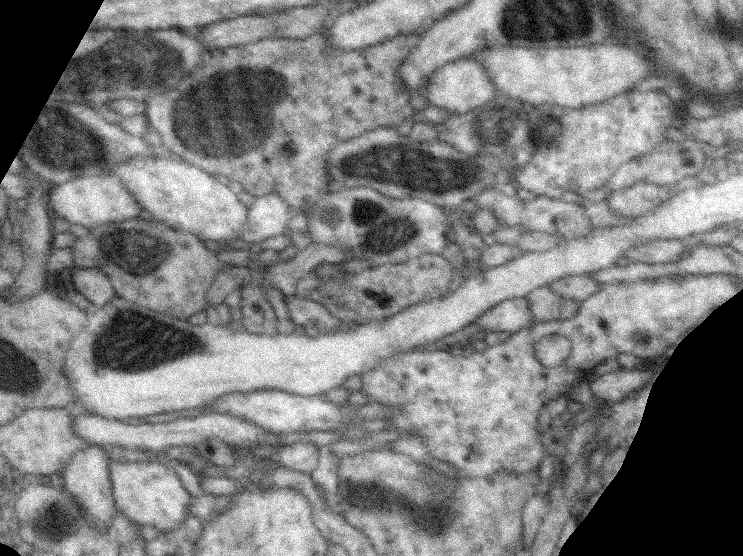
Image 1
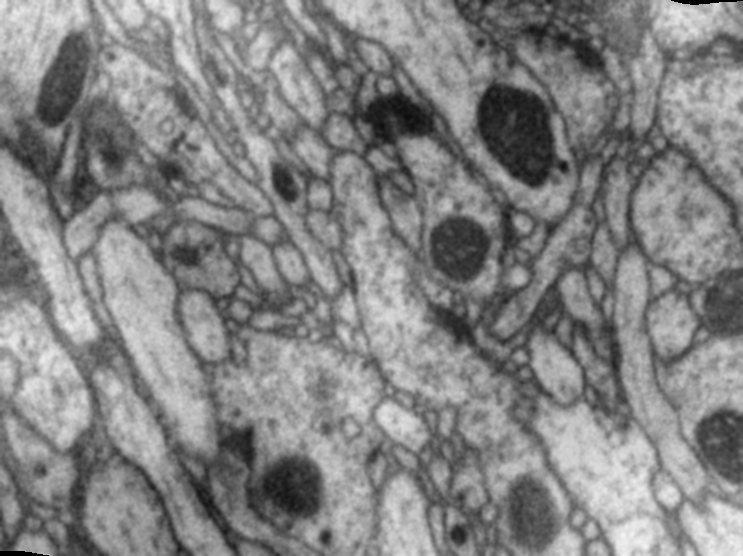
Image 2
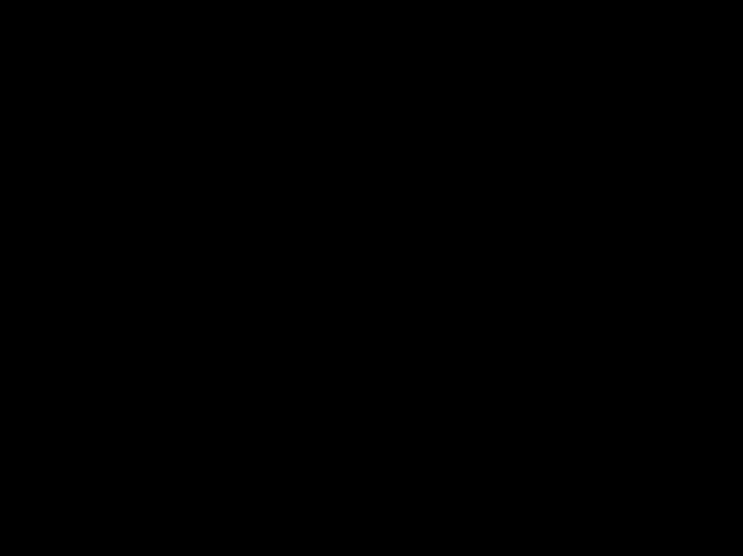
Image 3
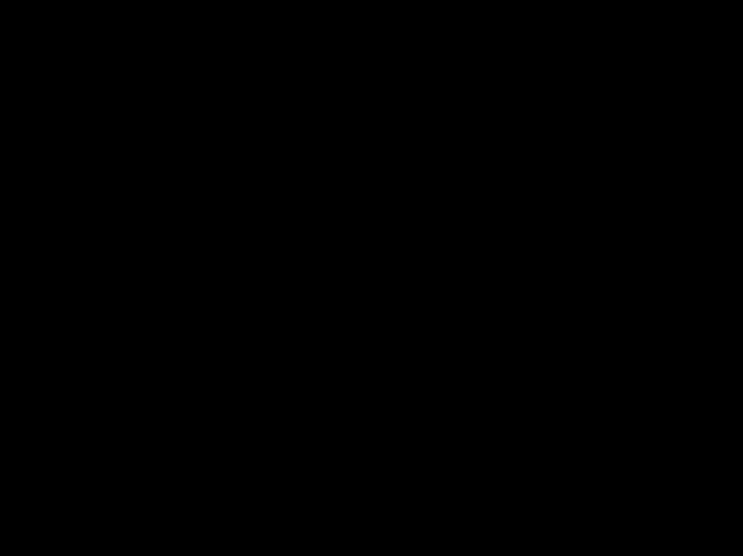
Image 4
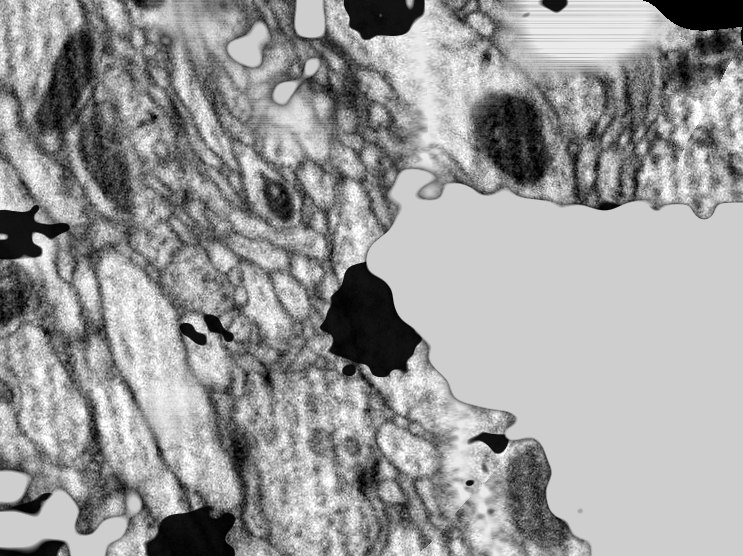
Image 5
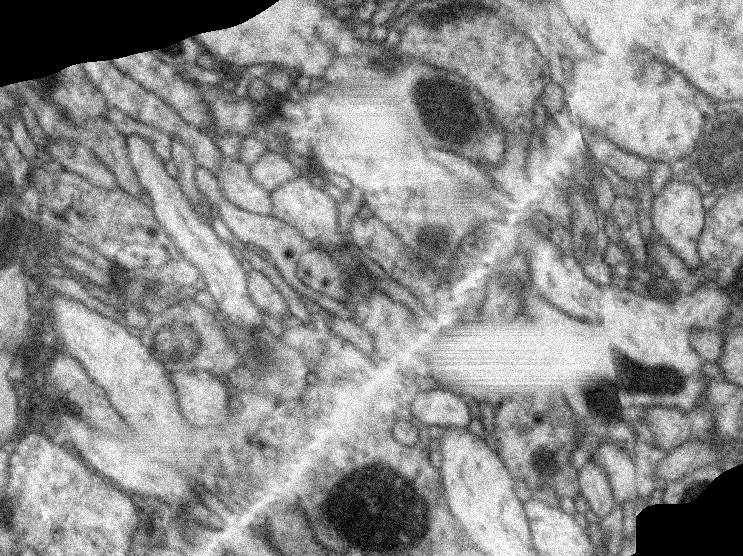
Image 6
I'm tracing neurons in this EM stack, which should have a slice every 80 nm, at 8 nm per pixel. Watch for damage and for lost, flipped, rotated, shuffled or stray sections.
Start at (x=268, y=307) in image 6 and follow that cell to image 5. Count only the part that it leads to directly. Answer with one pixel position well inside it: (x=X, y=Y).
(x=291, y=295)

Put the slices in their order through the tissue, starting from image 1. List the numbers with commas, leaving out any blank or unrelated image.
1, 6, 2, 5

